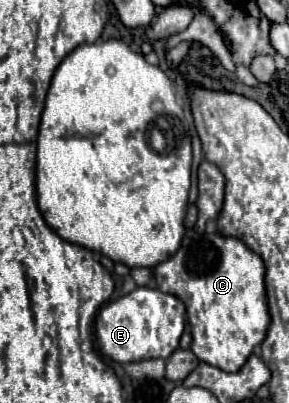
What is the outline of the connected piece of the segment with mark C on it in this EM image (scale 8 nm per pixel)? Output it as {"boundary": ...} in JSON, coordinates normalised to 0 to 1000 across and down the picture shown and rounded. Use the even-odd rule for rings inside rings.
{"boundary":[[[709,581],[696,586],[696,596],[661,605],[661,615],[619,615],[619,625],[592,645],[536,660],[536,700],[550,720],[612,734],[647,759],[647,784],[668,834],[661,854],[668,878],[696,898],[765,913],[779,923],[820,923],[924,834],[938,779],[924,759],[924,725],[910,690],[917,690],[917,655],[903,635],[869,625],[834,596],[779,591],[765,581]]]}

